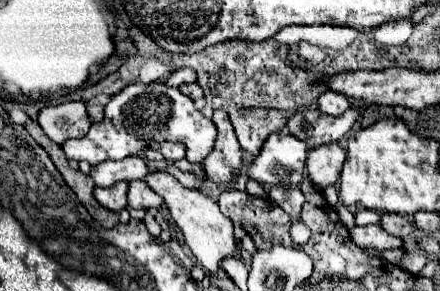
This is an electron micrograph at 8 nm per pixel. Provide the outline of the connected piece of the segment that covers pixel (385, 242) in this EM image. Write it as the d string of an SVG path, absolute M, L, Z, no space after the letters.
M364 226L364 228L354 228L350 230L350 238L356 246L360 248L376 248L376 250L392 250L392 248L400 248L402 240L386 234L386 230L382 226Z

